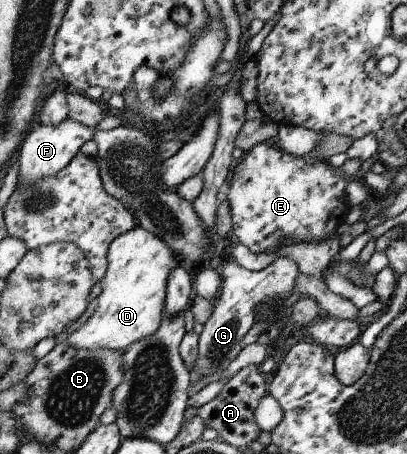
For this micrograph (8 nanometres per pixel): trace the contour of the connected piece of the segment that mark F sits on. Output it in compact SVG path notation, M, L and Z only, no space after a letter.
M67 117L55 125L34 124L20 143L18 183L30 188L43 178L61 171L80 152L81 146L94 139L94 128Z

